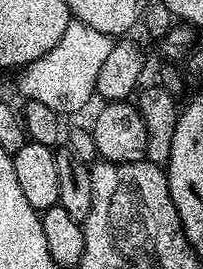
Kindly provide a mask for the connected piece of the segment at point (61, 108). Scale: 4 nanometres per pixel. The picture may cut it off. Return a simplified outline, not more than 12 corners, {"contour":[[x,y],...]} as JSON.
{"contour":[[72,21],[21,68],[26,99],[59,113],[96,95],[111,36]]}

